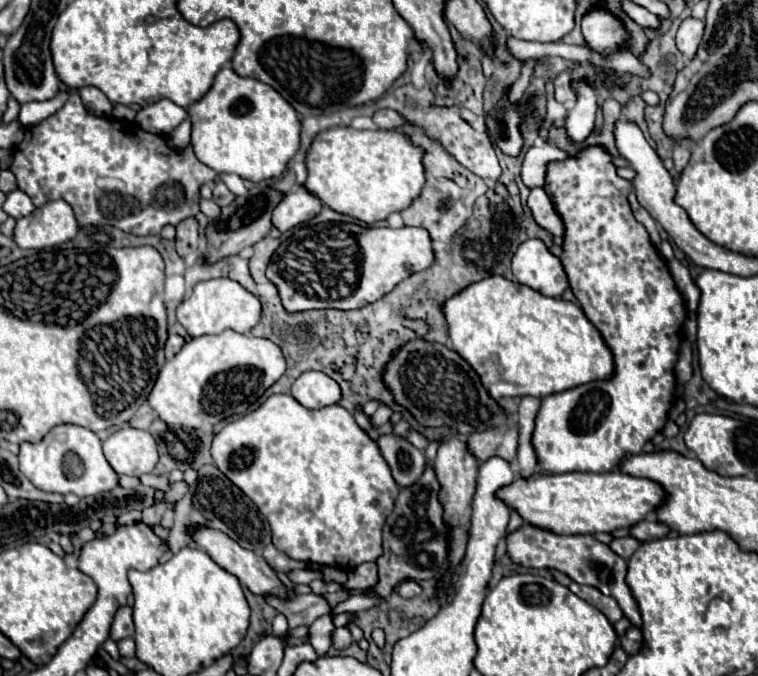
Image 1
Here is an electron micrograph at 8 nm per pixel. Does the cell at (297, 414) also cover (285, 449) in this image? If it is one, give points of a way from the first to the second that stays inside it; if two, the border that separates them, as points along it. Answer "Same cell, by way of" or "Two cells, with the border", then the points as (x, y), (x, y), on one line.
Same cell, by way of (286, 432)

